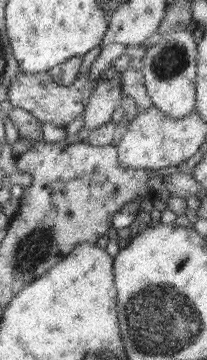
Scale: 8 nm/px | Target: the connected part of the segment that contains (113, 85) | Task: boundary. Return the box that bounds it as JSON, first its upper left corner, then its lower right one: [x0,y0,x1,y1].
[84,69,120,130]

